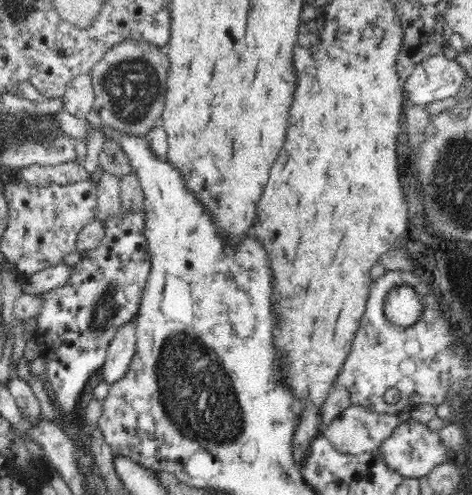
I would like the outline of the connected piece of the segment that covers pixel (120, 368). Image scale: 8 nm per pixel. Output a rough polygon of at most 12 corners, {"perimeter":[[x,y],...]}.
{"perimeter":[[135,323],[125,324],[108,345],[102,378],[122,380],[137,351]]}

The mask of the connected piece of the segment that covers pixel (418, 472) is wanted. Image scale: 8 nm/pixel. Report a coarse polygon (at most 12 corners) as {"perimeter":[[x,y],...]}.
{"perimeter":[[414,420],[381,448],[392,468],[419,479],[451,462],[438,434]]}

